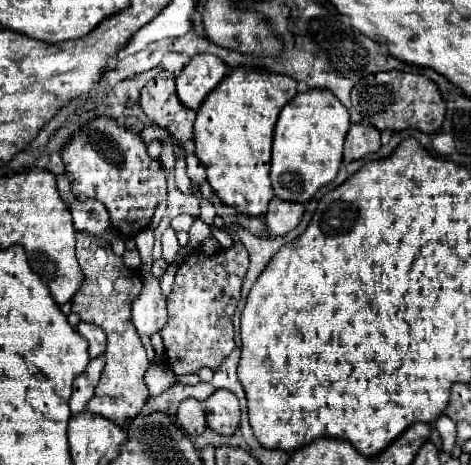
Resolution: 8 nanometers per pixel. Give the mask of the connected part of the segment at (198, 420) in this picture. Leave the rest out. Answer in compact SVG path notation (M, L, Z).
M184 398L178 406L178 424L188 432L188 434L202 434L206 428L206 414L204 406L196 398Z

